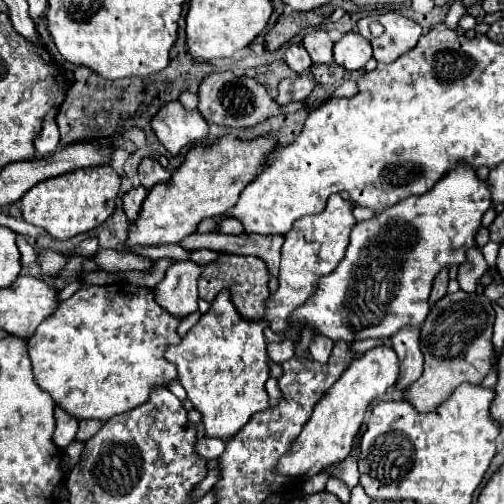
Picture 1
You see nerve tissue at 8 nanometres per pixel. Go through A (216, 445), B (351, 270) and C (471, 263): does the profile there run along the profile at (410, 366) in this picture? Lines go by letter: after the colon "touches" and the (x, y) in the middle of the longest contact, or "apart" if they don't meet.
A: apart
B: touches (402, 327)
C: apart

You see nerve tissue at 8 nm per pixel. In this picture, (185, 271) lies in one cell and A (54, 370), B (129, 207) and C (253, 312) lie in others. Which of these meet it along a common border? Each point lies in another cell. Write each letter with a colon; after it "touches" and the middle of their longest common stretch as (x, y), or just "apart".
A: touches (162, 307)
B: apart
C: touches (197, 283)

